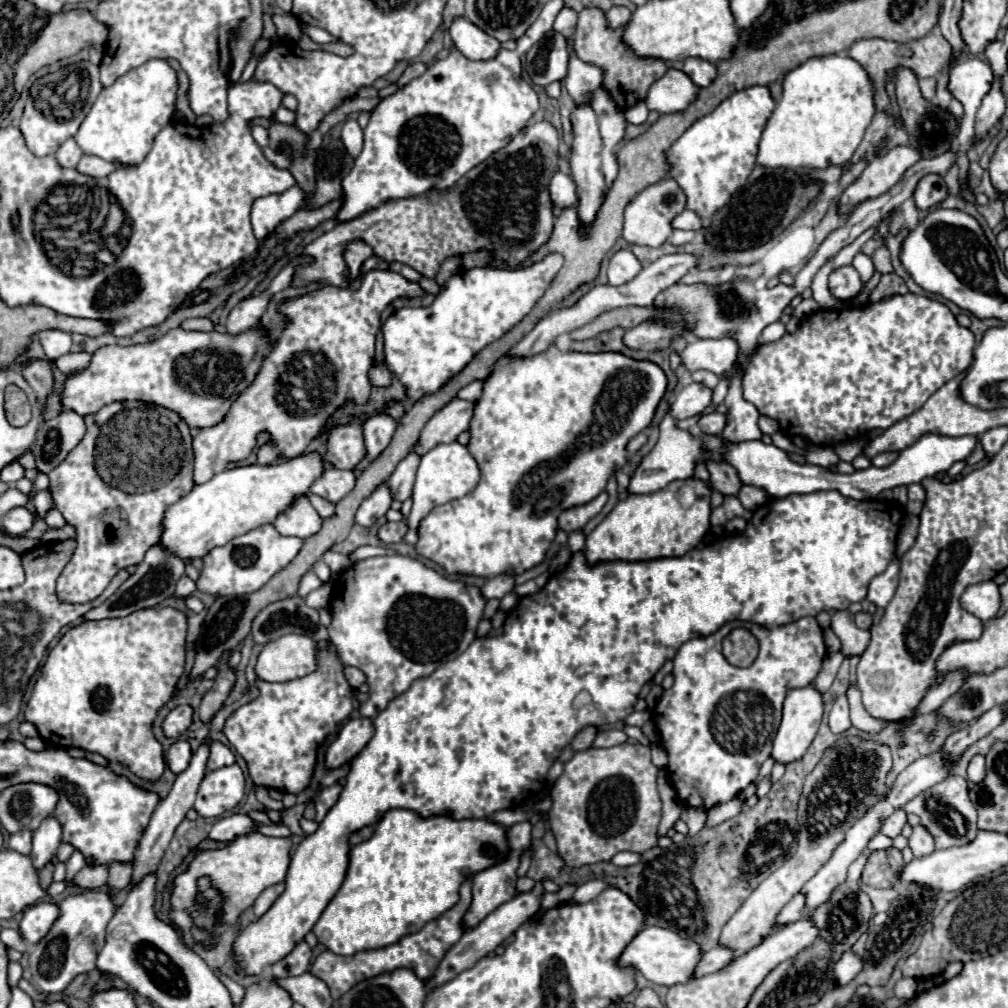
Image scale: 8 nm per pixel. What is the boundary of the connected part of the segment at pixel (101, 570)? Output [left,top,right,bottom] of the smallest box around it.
[48,403,194,604]

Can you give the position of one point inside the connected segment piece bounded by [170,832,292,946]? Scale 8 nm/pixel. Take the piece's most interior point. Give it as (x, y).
(245, 868)

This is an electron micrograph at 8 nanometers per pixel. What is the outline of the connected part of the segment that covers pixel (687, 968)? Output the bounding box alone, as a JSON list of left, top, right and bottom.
[620,926,702,986]

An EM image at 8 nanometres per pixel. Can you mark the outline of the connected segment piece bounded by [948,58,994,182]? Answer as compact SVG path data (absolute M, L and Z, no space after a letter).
M968 58L962 62L956 62L950 70L950 92L962 102L964 116L960 124L958 134L958 152L956 152L956 164L960 166L960 182L966 180L964 172L968 168L968 150L972 148L974 138L974 116L982 104L982 98L990 92L994 82L992 68L978 58Z

